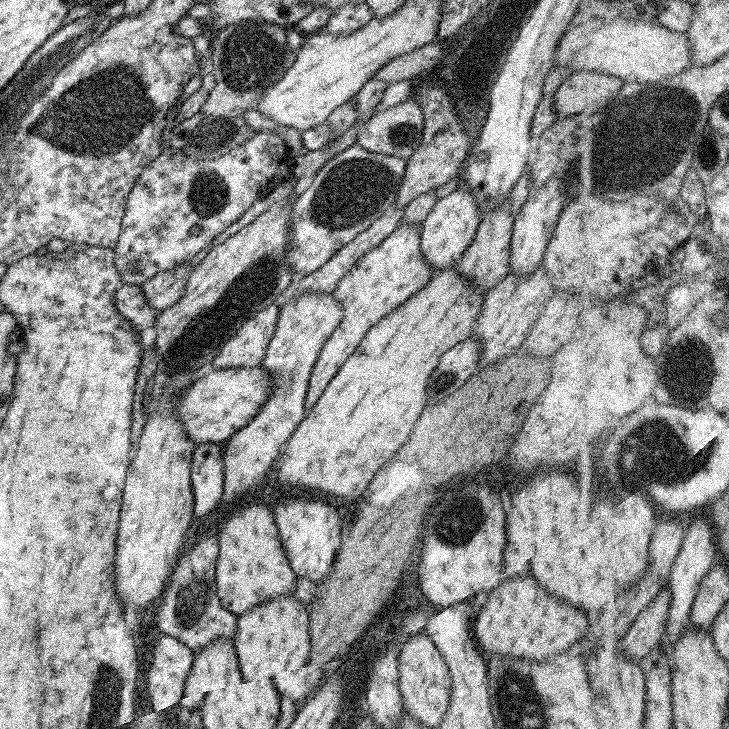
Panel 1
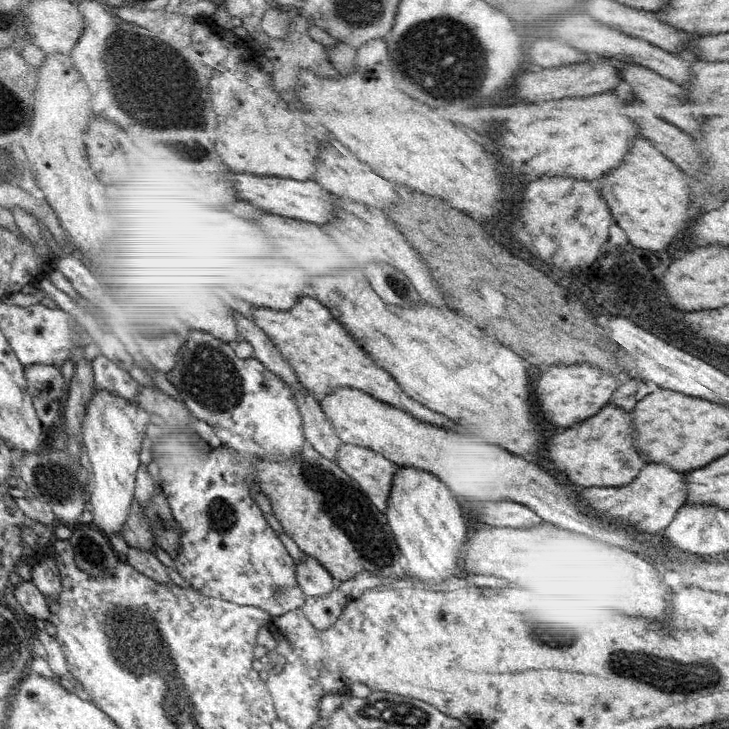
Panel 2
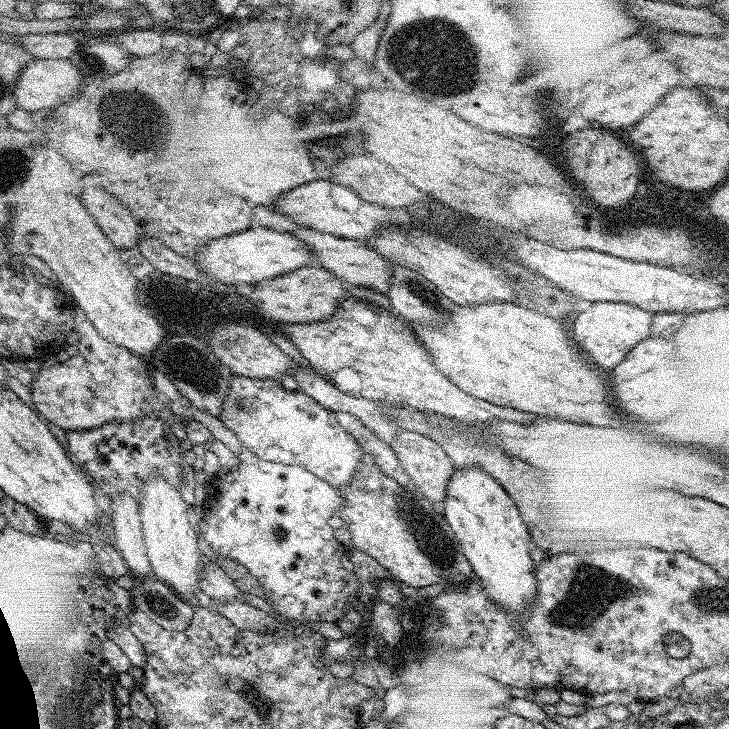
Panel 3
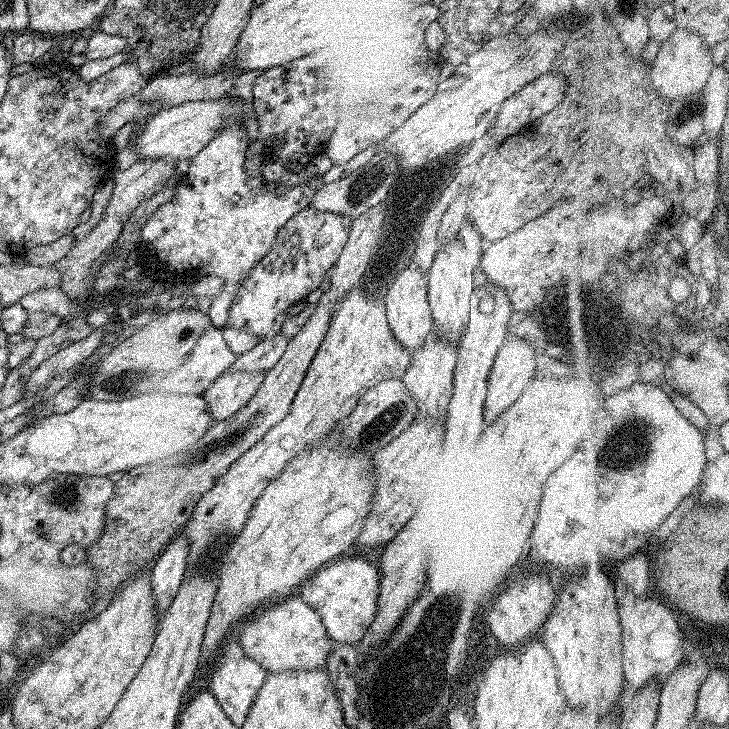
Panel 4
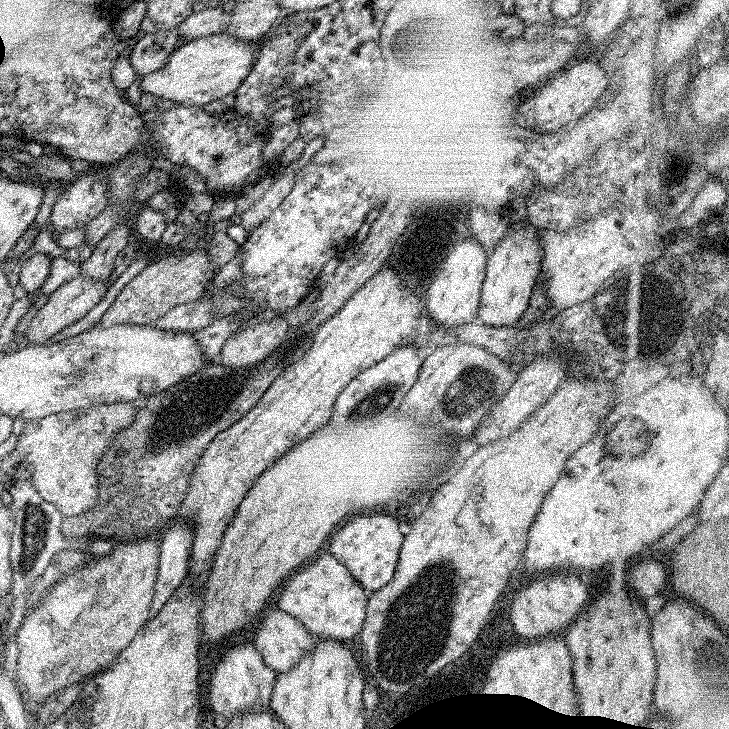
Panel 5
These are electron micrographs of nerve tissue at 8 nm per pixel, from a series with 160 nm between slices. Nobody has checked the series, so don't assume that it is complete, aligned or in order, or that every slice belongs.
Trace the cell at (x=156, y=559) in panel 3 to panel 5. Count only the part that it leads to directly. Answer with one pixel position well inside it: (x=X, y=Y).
(x=204, y=71)

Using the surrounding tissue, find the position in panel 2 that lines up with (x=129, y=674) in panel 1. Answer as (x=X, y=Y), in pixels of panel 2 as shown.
(x=690, y=579)

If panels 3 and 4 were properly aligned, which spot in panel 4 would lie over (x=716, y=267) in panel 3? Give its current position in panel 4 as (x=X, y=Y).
(x=384, y=705)

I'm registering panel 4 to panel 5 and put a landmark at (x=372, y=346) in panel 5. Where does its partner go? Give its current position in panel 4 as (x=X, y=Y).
(x=336, y=401)

